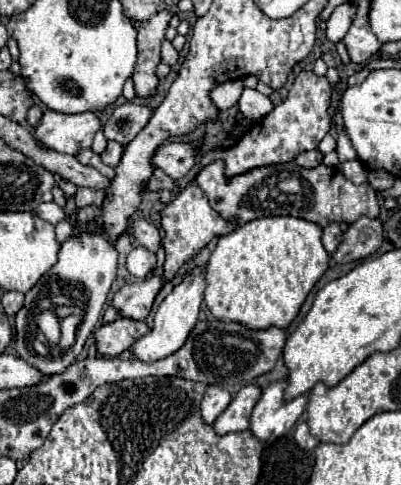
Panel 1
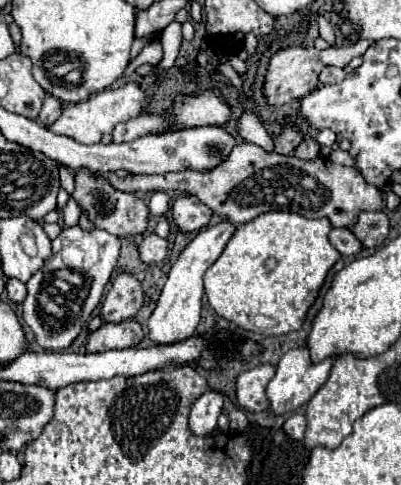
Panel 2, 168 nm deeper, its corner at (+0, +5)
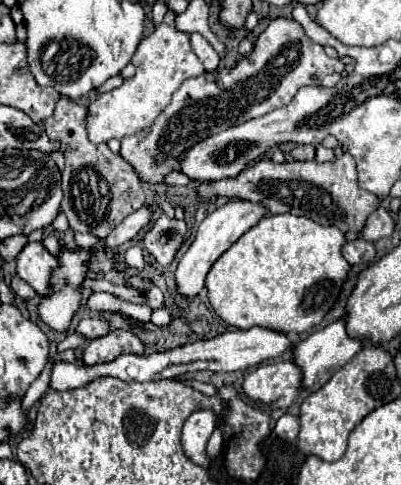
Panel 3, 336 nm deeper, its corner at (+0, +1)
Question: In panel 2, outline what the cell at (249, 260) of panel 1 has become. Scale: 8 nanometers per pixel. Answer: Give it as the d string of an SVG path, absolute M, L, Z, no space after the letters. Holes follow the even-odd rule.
M282 210L266 212L254 218L252 222L240 224L220 258L204 272L204 288L212 310L234 326L238 326L240 330L254 334L278 336L288 334L292 330L300 330L310 306L318 298L328 270L340 258L340 252L328 240L330 230L332 224L326 218L310 220Z

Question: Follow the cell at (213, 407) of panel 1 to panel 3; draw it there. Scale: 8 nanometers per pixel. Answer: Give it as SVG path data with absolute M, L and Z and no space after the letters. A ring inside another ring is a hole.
M208 408L192 412L184 422L182 448L186 456L190 456L190 460L194 460L204 468L208 468L208 462L210 462L206 456L206 444L214 428L216 428L216 412Z

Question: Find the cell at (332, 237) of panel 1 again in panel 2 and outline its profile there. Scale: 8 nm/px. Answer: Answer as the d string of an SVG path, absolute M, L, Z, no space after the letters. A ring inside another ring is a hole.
M332 228L330 244L344 256L352 256L352 254L358 254L362 250L360 240L348 228Z

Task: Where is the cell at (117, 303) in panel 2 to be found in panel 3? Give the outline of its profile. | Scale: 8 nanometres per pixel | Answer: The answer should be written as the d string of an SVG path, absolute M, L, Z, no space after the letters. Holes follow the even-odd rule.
M86 318L86 320L82 320L82 322L78 324L76 332L84 334L88 340L92 340L92 338L100 338L100 336L108 334L108 332L110 332L108 326L110 326L110 324L108 324L106 318Z

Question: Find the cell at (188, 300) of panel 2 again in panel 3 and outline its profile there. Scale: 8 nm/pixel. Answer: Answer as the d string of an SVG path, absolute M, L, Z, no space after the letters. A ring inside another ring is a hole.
M232 200L226 202L224 206L220 206L218 210L214 210L210 216L204 218L204 222L200 224L196 238L192 242L192 246L186 250L186 254L180 258L178 268L176 268L176 286L178 292L186 298L196 298L200 294L200 290L204 288L204 280L206 274L210 272L210 266L252 226L256 226L262 218L266 216L266 208L262 208L262 204L252 204L252 202L242 202L242 200Z

